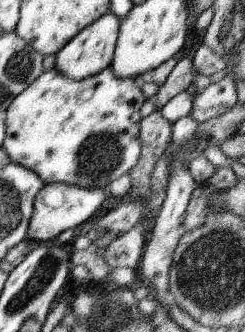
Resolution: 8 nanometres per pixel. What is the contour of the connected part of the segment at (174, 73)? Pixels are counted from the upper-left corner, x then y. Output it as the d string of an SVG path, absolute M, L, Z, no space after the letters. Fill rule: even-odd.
M181 58L181 60L175 64L175 68L171 70L171 74L167 76L165 84L163 84L163 86L159 88L159 92L155 94L155 98L157 98L157 102L155 102L157 110L161 110L173 96L185 92L185 90L189 88L189 84L193 84L193 82L191 82L193 76L195 76L193 60L191 60L191 58Z

